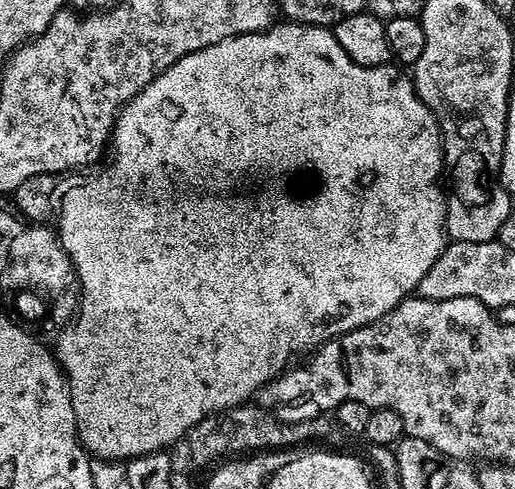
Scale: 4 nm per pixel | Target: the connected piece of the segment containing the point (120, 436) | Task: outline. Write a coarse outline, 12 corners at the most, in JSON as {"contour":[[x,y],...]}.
{"contour":[[279,21],[67,187],[88,455],[162,451],[418,288],[443,139]]}

